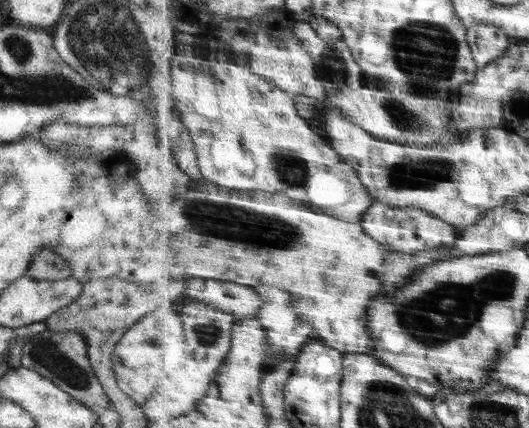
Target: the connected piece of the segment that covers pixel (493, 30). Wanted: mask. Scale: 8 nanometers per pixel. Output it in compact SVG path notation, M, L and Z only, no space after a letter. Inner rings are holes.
M494 24L470 25L469 44L478 62L478 68L486 68L496 58L504 56L513 41L506 30Z

